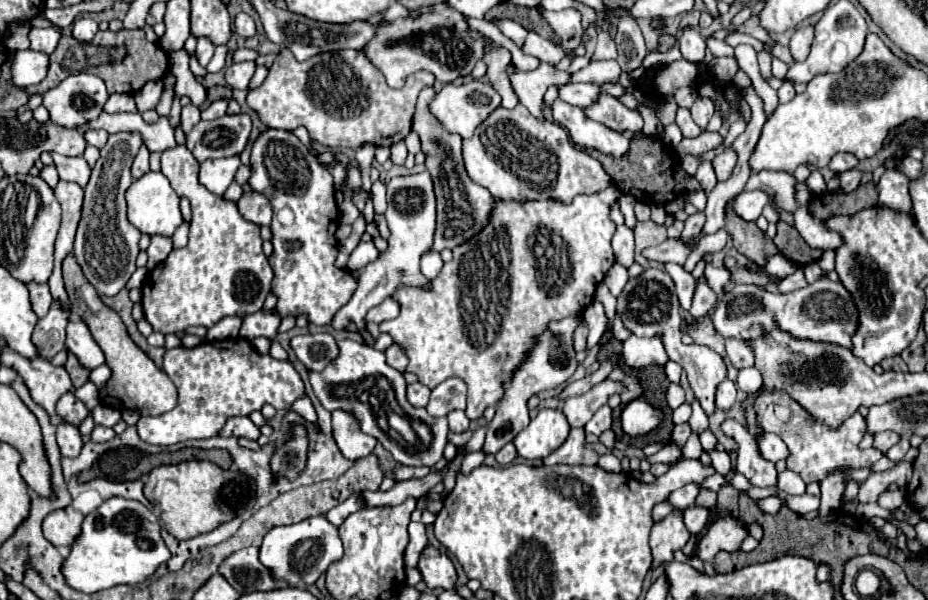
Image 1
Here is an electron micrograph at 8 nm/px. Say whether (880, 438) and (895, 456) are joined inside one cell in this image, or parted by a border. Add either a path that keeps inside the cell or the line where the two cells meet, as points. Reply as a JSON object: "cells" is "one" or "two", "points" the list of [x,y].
{"cells":"two","points":[[885,454],[891,447],[893,447],[893,445],[896,445],[903,437]]}

